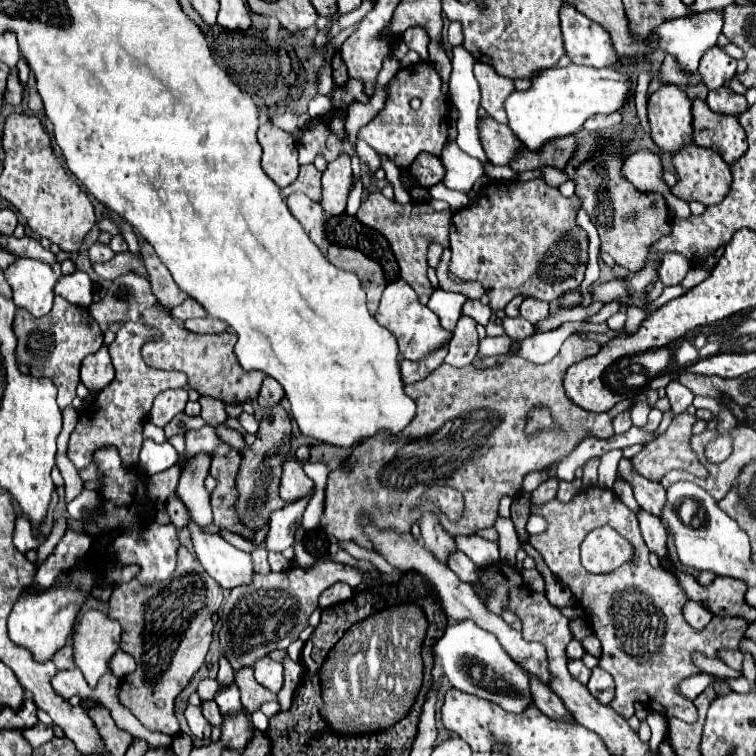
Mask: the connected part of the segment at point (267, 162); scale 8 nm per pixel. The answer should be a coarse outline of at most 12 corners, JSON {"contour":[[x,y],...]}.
{"contour":[[259,128],[263,170],[279,188],[299,174],[295,138]]}

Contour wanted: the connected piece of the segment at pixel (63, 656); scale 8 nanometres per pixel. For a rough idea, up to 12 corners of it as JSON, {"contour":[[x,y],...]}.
{"contour":[[65,644],[53,662],[59,670],[75,668],[73,646]]}

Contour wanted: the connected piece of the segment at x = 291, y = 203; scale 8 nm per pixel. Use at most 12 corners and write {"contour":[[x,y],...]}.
{"contour":[[305,194],[285,198],[317,246],[325,244],[327,214]]}

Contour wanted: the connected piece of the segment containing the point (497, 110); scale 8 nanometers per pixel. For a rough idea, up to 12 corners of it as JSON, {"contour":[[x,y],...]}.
{"contour":[[477,62],[480,105],[497,122],[507,124],[505,100],[513,80]]}

